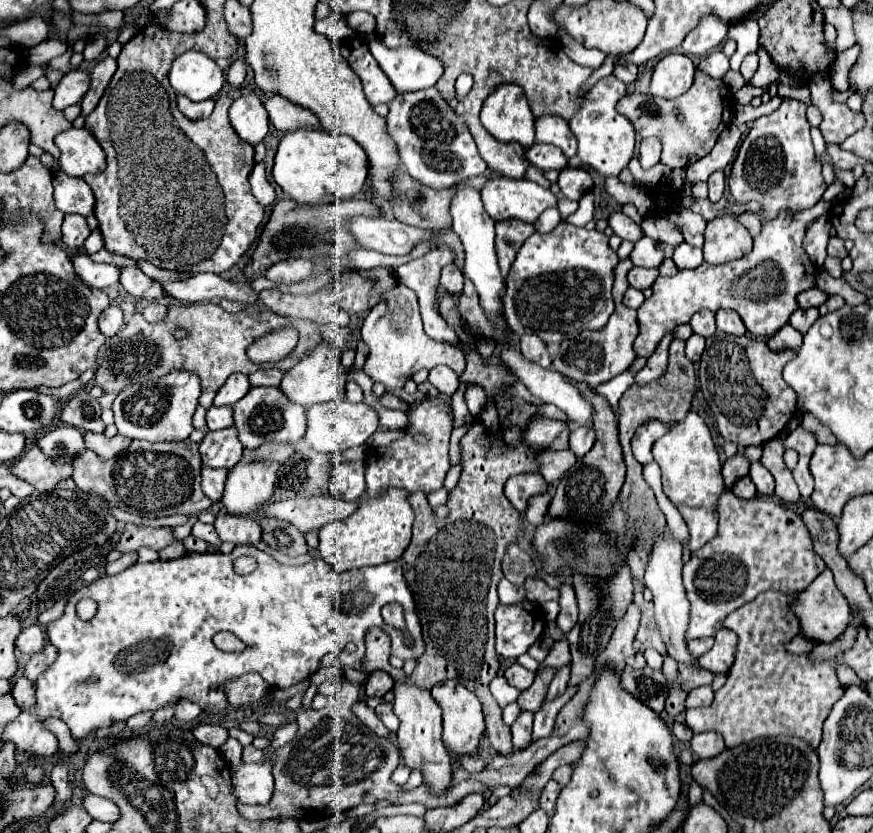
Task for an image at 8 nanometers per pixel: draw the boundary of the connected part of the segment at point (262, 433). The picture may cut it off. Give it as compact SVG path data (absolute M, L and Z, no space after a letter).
M250 388L242 402L234 404L234 426L244 448L258 448L266 442L298 442L306 432L306 408L290 402L280 388Z

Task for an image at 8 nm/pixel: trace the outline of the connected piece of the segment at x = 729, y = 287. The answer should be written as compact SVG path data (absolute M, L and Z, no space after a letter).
M820 200L810 210L782 210L774 220L762 224L762 232L754 238L752 252L738 260L718 266L704 262L694 270L680 270L676 276L658 276L652 284L652 296L638 308L640 334L634 340L636 356L650 356L666 332L690 322L690 318L704 308L712 312L720 308L736 310L754 336L776 334L798 308L796 296L814 286L816 266L804 252L802 238L808 222L827 214L831 206L831 202Z

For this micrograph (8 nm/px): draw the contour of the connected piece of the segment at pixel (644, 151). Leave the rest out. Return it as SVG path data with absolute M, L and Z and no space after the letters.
M644 138L640 144L640 164L642 168L650 168L660 162L660 152L662 152L662 142L658 138Z

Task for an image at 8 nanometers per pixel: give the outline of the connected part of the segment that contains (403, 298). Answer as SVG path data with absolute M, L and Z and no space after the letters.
M398 284L394 290L390 290L378 306L370 310L370 314L364 320L364 326L360 330L362 340L368 344L370 354L364 364L364 372L370 376L372 382L380 382L386 392L402 390L404 384L418 372L418 370L430 370L436 364L450 366L458 376L464 372L462 350L448 342L438 342L426 336L422 330L422 318L418 312L418 300L416 294Z

